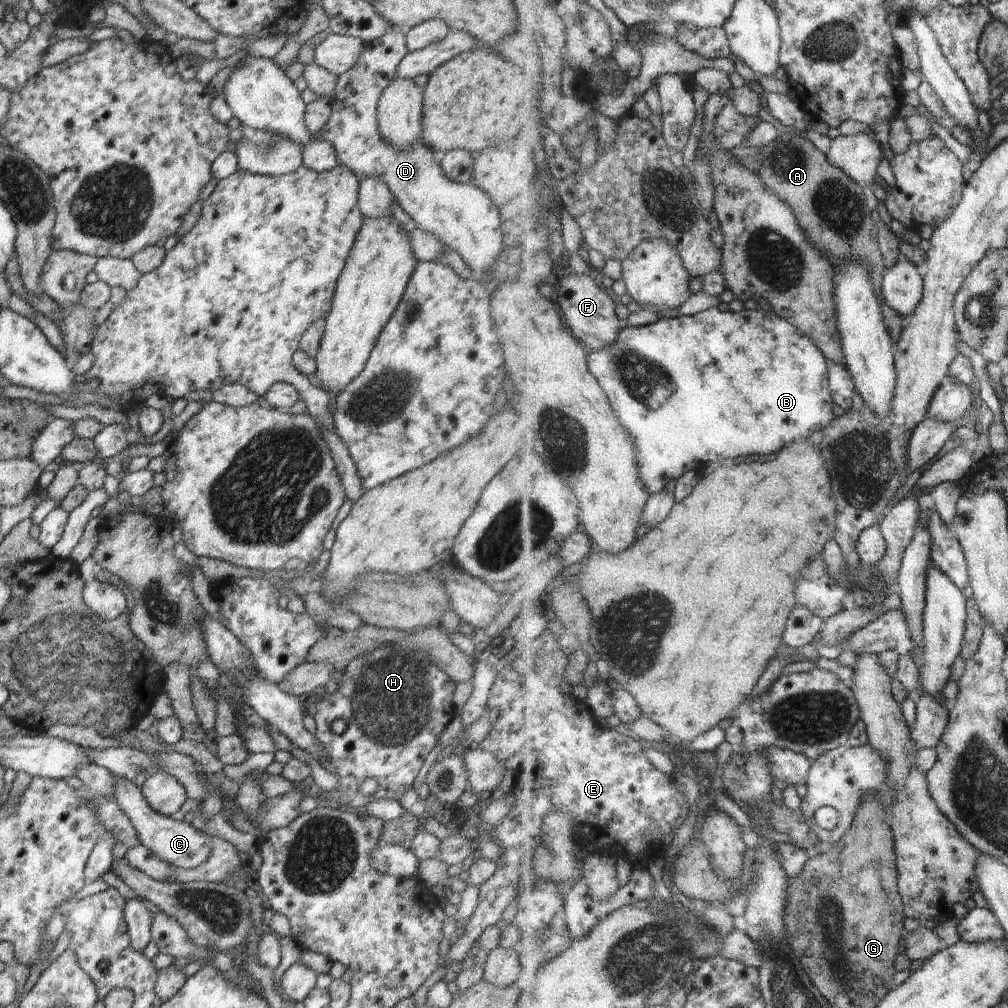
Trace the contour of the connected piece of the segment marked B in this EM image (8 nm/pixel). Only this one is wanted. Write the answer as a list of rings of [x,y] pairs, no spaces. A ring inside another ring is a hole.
[[[712,307],[696,315],[674,317],[673,319],[665,319],[657,321],[649,325],[634,327],[628,326],[624,321],[619,339],[611,345],[606,345],[604,349],[593,351],[589,355],[589,366],[591,371],[599,379],[603,389],[607,391],[607,395],[611,398],[611,403],[615,407],[615,411],[620,416],[620,420],[627,426],[634,442],[637,444],[637,455],[641,470],[642,480],[651,495],[661,493],[662,491],[674,487],[686,473],[696,471],[702,464],[710,464],[716,462],[718,458],[746,458],[752,454],[760,454],[760,456],[770,456],[770,454],[778,454],[782,448],[786,448],[792,442],[806,442],[812,434],[823,432],[828,427],[832,427],[836,416],[835,396],[831,389],[831,370],[829,360],[820,350],[820,347],[807,334],[804,334],[793,322],[782,318],[776,310],[768,311],[763,309],[743,311],[722,311],[718,307]],[[668,372],[668,378],[674,380],[680,388],[680,402],[668,402],[668,414],[648,414],[648,409],[643,404],[648,402],[648,396],[652,392],[654,386],[650,386],[652,382],[664,378]]]

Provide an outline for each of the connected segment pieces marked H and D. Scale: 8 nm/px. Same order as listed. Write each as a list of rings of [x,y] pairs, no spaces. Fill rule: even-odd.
[[[398,645],[381,646],[371,653],[360,654],[342,666],[338,677],[338,688],[333,693],[324,693],[322,699],[310,695],[303,700],[306,714],[312,716],[316,723],[315,737],[323,744],[326,758],[336,768],[333,776],[339,778],[339,786],[334,791],[324,792],[323,802],[335,807],[349,804],[362,810],[366,802],[380,799],[398,801],[412,788],[426,756],[435,747],[440,733],[455,718],[457,702],[455,701],[456,684],[426,651],[416,647]],[[334,720],[344,720],[346,730],[342,734],[332,731]],[[366,776],[374,776],[379,787],[373,795],[365,796],[359,786]]]
[[[395,27],[389,28],[380,38],[363,43],[359,60],[338,77],[330,99],[332,112],[320,138],[335,148],[339,164],[348,167],[360,182],[368,177],[382,179],[402,210],[414,220],[416,228],[433,234],[444,245],[456,250],[472,270],[472,278],[484,280],[489,292],[494,290],[490,286],[490,282],[494,282],[492,265],[506,248],[496,203],[474,183],[457,183],[446,178],[440,164],[432,158],[433,151],[422,142],[408,150],[397,149],[380,136],[378,99],[408,53],[405,34]]]

